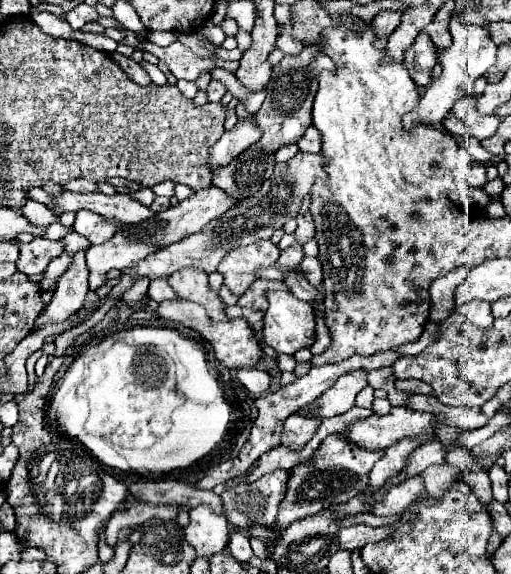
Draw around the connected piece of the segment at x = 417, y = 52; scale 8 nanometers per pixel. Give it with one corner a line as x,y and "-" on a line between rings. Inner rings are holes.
421,32
413,46
405,54
405,68
417,86
427,86
431,82
431,70
437,64
437,48
431,38

